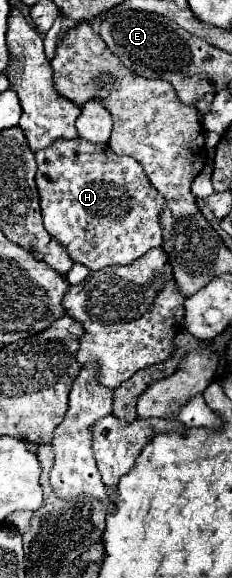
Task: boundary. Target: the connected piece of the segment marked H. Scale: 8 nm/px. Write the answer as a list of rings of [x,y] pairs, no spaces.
[[[78,137],[74,141],[56,141],[50,149],[38,151],[36,163],[36,185],[42,217],[46,221],[44,227],[68,251],[74,263],[82,263],[92,271],[108,265],[128,265],[152,247],[162,245],[162,227],[158,217],[166,203],[158,191],[150,189],[142,167],[132,157],[120,157],[108,145],[94,145]]]

